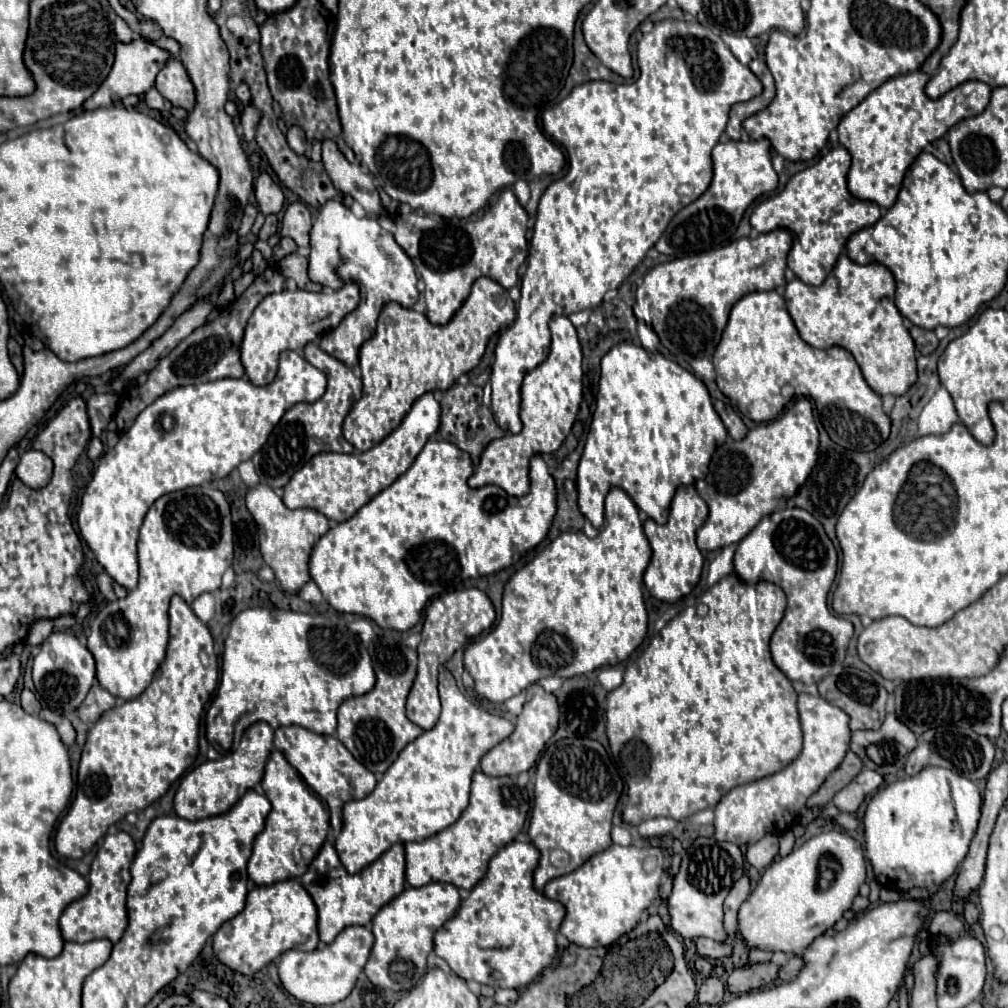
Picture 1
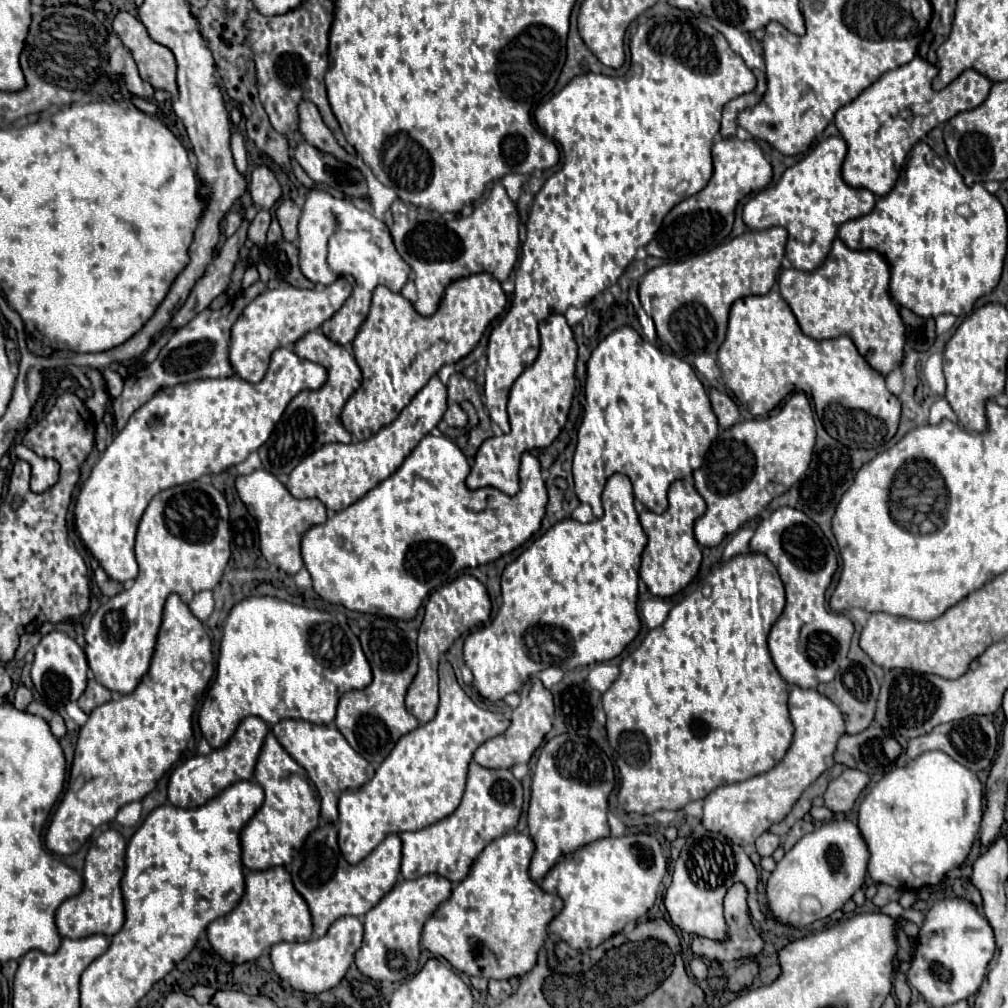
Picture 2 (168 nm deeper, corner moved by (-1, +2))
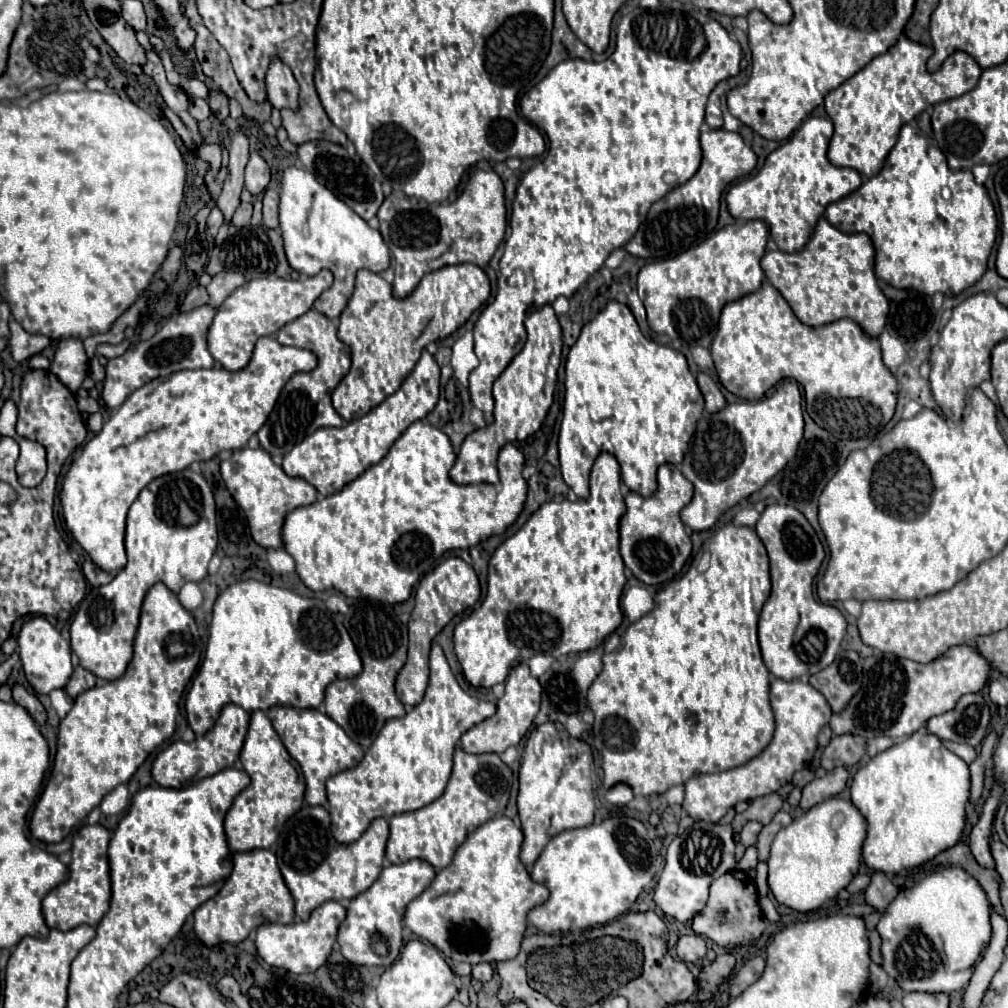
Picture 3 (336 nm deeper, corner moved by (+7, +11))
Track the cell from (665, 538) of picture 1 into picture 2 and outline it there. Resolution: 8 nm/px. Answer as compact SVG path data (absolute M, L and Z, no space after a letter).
M677 479L669 487L669 507L665 513L657 515L651 511L643 511L639 521L647 535L647 545L641 553L639 575L655 597L671 597L683 591L701 565L701 545L695 541L693 523L705 513L707 505L703 497L695 491L693 479Z

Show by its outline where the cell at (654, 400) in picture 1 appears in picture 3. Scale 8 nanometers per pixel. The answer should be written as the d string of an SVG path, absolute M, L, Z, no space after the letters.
M609 302L605 306L605 310L601 310L597 314L595 320L587 322L581 330L581 336L579 340L573 344L569 356L567 356L567 362L565 362L565 402L563 402L563 422L561 422L561 434L559 434L559 460L561 460L561 468L563 468L563 480L565 484L579 496L579 498L587 498L589 496L589 472L591 472L591 466L595 462L595 458L601 454L601 452L611 452L619 466L621 466L621 476L623 476L623 482L627 484L629 490L641 494L641 496L651 496L655 490L657 490L657 468L661 464L681 464L683 462L683 456L689 448L689 440L697 428L697 422L701 420L703 416L703 408L705 408L705 400L703 400L703 394L697 386L697 380L695 376L689 372L689 366L687 366L687 360L681 352L673 350L673 348L667 348L667 346L661 346L653 340L647 340L639 326L637 326L637 320L635 316L631 314L629 306L627 304L619 304L619 302Z

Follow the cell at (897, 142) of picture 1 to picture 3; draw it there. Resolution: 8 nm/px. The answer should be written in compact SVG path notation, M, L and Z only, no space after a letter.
M905 36L899 38L883 56L875 56L863 70L851 80L825 96L825 110L835 126L829 142L827 158L831 164L841 168L853 168L865 178L873 178L885 164L891 148L899 138L899 130L925 112L929 106L959 98L979 82L981 68L965 52L951 54L939 72L929 74L925 68L931 50L915 44Z

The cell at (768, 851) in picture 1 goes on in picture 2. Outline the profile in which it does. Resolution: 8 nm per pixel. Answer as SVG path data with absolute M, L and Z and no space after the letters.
M763 833L757 841L755 841L755 847L757 847L757 853L761 857L769 857L777 847L781 845L781 839L773 833Z

